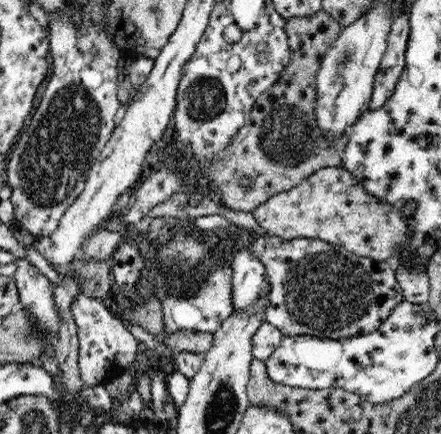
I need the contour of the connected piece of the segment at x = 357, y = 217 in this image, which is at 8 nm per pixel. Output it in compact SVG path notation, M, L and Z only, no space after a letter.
M328 167L313 172L292 190L275 194L252 212L255 220L269 235L285 240L318 238L334 245L343 245L356 256L381 262L394 261L396 252L408 239L408 220L404 214L365 191L359 181L342 167Z

